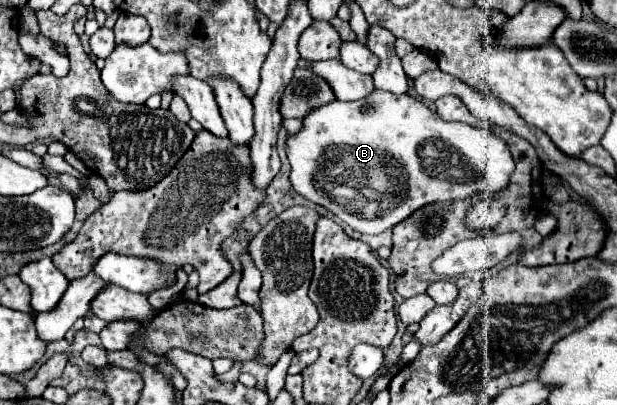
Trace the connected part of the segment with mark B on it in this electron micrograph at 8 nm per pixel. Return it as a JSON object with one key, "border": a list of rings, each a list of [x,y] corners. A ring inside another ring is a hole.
{"border":[[[377,88],[361,100],[333,100],[307,112],[301,130],[297,134],[289,134],[285,150],[291,164],[289,178],[293,188],[307,200],[331,210],[337,218],[361,234],[381,234],[429,202],[445,202],[469,198],[475,192],[493,194],[503,190],[509,184],[509,176],[515,166],[505,142],[489,130],[481,130],[465,122],[443,122],[421,100],[409,94],[391,94]],[[339,184],[347,186],[347,192],[343,192],[347,194],[347,200],[335,198]]]}

